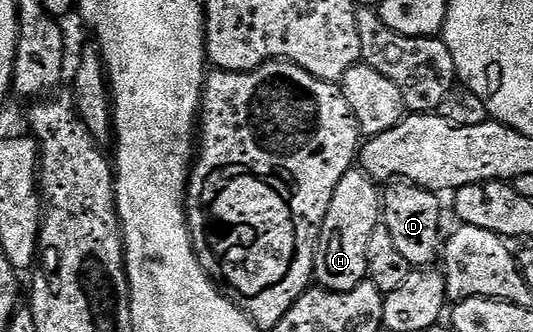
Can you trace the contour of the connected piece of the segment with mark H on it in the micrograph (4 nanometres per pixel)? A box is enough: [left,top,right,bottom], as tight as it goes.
[314,170,382,292]

